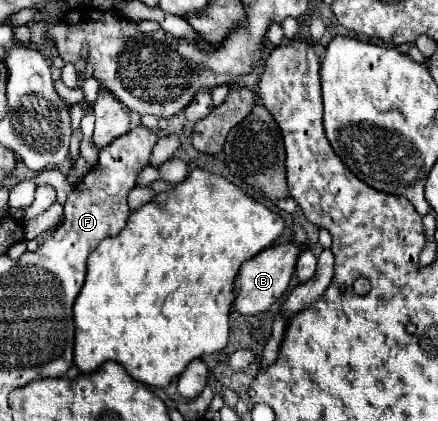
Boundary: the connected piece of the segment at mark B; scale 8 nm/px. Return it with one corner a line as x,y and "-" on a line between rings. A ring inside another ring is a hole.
292,241
292,243
268,247
262,253
258,253
254,259
246,261
242,265
242,271
236,281
238,297
234,301
234,309
242,315
258,315
258,313
266,311
270,305
274,305
282,297
282,293
288,289
288,283
290,283
292,273
296,269
296,261
298,261
300,251
302,251
302,245

